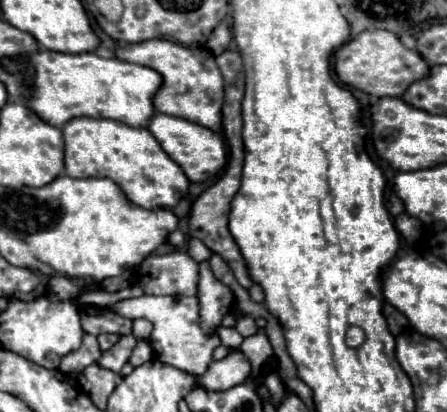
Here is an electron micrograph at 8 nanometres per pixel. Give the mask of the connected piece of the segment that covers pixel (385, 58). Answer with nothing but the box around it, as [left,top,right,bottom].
[334,31,428,97]

